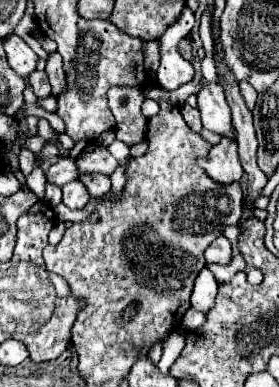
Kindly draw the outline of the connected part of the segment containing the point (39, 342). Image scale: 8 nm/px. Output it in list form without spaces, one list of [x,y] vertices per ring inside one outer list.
[[[51,274],[51,282],[57,290],[57,304],[53,316],[37,330],[37,336],[23,336],[23,344],[29,351],[31,360],[35,363],[55,360],[71,346],[71,326],[77,318],[77,312],[85,306],[81,298],[75,298],[69,290],[69,284]]]

